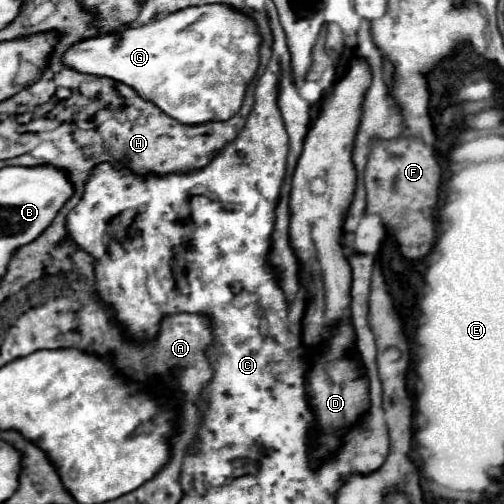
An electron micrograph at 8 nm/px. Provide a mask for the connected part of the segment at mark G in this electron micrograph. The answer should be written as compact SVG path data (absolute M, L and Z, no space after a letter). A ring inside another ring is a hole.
M209 3L199 7L187 7L175 13L153 19L143 27L129 27L115 33L105 33L95 39L77 43L65 53L65 63L81 73L99 77L111 77L129 85L145 101L155 103L163 113L183 125L201 125L209 121L227 121L241 111L247 85L253 81L259 69L259 45L261 35L255 19L239 9L223 3Z

